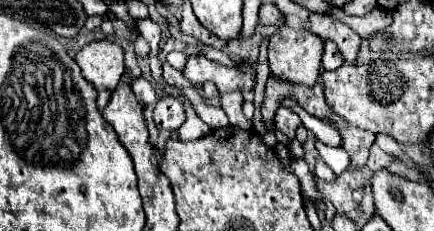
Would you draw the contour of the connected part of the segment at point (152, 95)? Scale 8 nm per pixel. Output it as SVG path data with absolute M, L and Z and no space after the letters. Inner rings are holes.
M139 77L133 81L133 93L135 97L143 103L143 105L149 105L149 103L155 103L157 101L157 91L155 91L155 85L151 85L147 79Z

